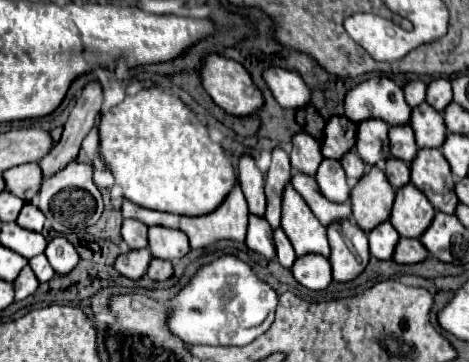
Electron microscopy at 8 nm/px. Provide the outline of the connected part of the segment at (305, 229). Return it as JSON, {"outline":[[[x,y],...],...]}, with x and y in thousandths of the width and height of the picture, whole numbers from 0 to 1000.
{"outline":[[[610,514],[606,558],[601,558],[601,635],[623,669],[631,707],[648,702],[687,702],[704,707],[704,674],[695,657],[695,630],[670,608],[661,575],[623,514]]]}

